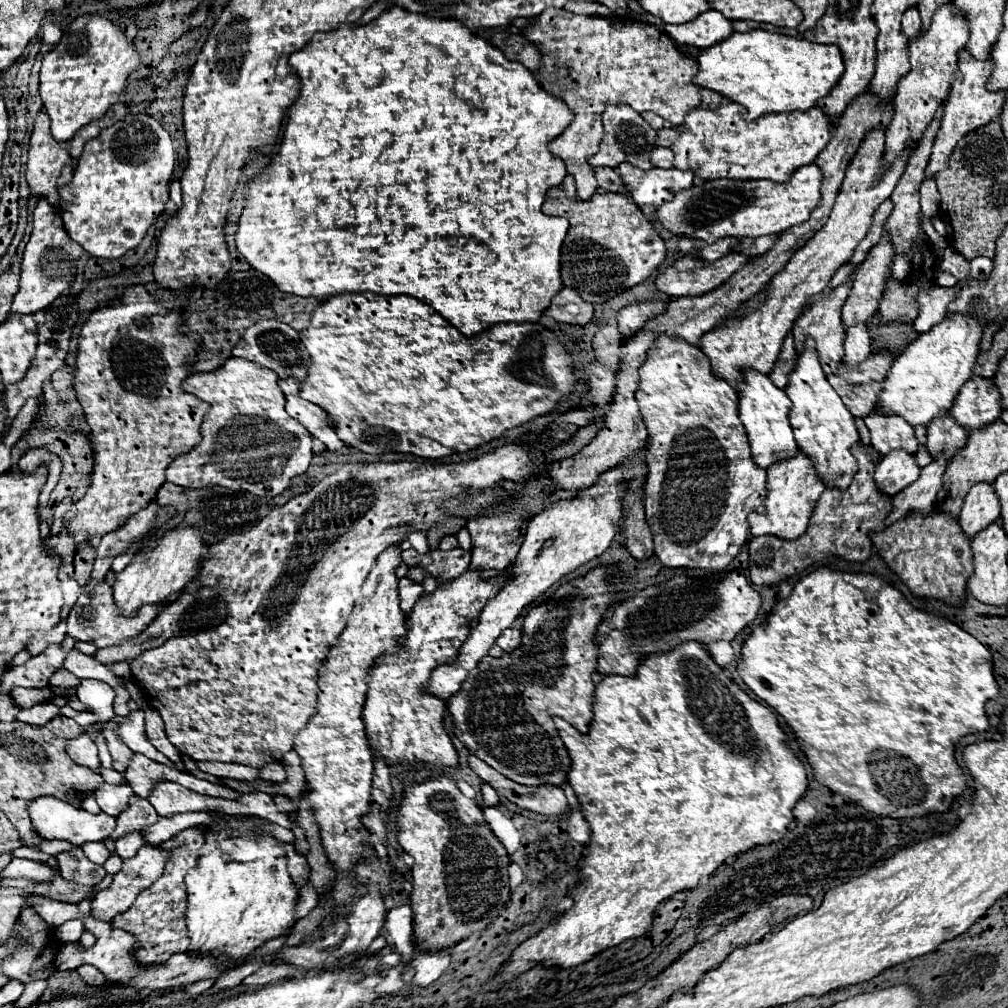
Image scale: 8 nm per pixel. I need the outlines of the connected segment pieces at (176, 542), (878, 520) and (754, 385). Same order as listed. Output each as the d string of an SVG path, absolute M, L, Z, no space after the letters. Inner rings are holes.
M187 527L187 529L169 529L161 531L161 543L155 545L149 551L143 551L139 557L133 559L131 565L127 565L123 571L117 573L117 581L113 585L115 603L121 607L121 611L131 617L135 615L137 607L145 603L159 603L159 601L171 601L173 593L179 593L185 583L197 575L199 559L207 557L207 545L203 543L203 531Z
M857 443L853 455L859 463L859 471L847 489L837 489L827 485L817 499L809 527L799 539L779 539L775 535L761 535L749 541L749 577L755 585L775 585L781 579L789 579L803 571L805 567L825 563L831 557L843 557L847 561L867 561L871 555L871 531L881 531L885 527L885 517L891 511L891 497L881 493L873 481L873 457L879 455L873 447Z
M743 369L741 371L743 379L737 385L737 395L739 395L739 419L743 421L751 449L755 451L755 461L759 467L769 467L777 459L785 459L795 455L797 443L795 437L791 435L791 425L787 419L787 407L791 407L791 401L787 395L783 395L783 389L775 387L773 381L755 371L755 369Z

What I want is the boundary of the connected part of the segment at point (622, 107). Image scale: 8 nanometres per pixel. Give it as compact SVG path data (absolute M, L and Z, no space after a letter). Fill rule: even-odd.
M617 103L617 105L607 105L605 113L603 113L603 125L605 125L605 135L599 143L599 151L597 155L593 155L589 159L591 167L617 167L623 161L633 163L639 169L651 169L651 151L657 147L655 139L657 139L657 131L637 113L633 111L633 107L625 105L625 103Z

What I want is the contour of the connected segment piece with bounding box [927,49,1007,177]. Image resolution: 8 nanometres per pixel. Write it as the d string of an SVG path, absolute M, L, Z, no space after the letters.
M961 49L957 55L959 55L959 61L957 61L959 77L955 77L955 81L951 85L951 93L949 93L945 113L943 113L943 119L941 119L941 129L935 137L931 161L927 165L927 175L931 175L931 177L947 165L947 155L951 155L951 151L955 149L955 143L965 133L973 131L975 127L987 125L989 121L993 121L1001 115L1005 95L1007 95L1005 91L987 91L987 81L989 81L991 71L993 71L993 59L991 57L985 59L985 61L979 61L979 59L971 57L967 49Z

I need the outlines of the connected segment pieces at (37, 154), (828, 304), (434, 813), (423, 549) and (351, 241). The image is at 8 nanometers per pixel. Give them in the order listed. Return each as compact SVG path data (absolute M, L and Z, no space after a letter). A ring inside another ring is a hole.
M39 111L37 119L35 119L31 141L29 141L29 161L27 161L27 183L31 187L31 193L37 195L37 197L43 195L53 205L57 205L59 203L57 189L71 179L73 165L75 165L75 161L67 151L67 143L59 143L59 141L55 143L53 135L49 131L49 115L45 111Z
M855 265L855 269L849 273L849 277L845 279L843 285L835 287L831 293L827 293L827 297L819 299L817 303L813 303L793 325L793 337L795 337L795 349L799 351L799 347L803 347L803 339L807 335L811 335L817 343L817 353L819 353L819 363L823 367L825 373L833 373L839 365L839 361L843 359L843 341L845 341L845 327L843 327L843 319L841 319L841 307L851 291L851 285L855 281L855 275L859 271L861 265Z
M431 775L423 783L405 781L403 797L395 813L395 829L397 841L405 853L409 853L415 863L411 867L413 875L413 891L409 897L413 909L413 933L417 943L427 943L429 947L421 947L425 951L445 949L457 941L463 941L473 931L487 927L497 915L501 905L509 899L509 875L507 865L511 863L503 843L489 829L481 809L469 797L465 797L455 781L447 775Z
M411 531L411 533L407 535L407 539L409 539L411 547L413 547L417 553L427 553L427 551L431 551L425 533L421 533L421 531Z
M391 7L367 25L343 23L333 31L317 31L307 47L289 57L293 71L301 79L301 95L289 109L279 153L269 165L247 181L247 197L235 235L239 253L259 273L267 275L281 291L325 299L339 293L375 293L375 295L411 295L431 305L443 319L463 335L477 335L497 323L539 321L543 309L563 287L559 275L561 243L567 235L567 219L549 217L541 211L545 193L567 175L565 163L549 151L549 141L565 131L573 111L563 99L547 95L535 75L519 61L509 61L505 53L467 29L457 19L437 19Z

